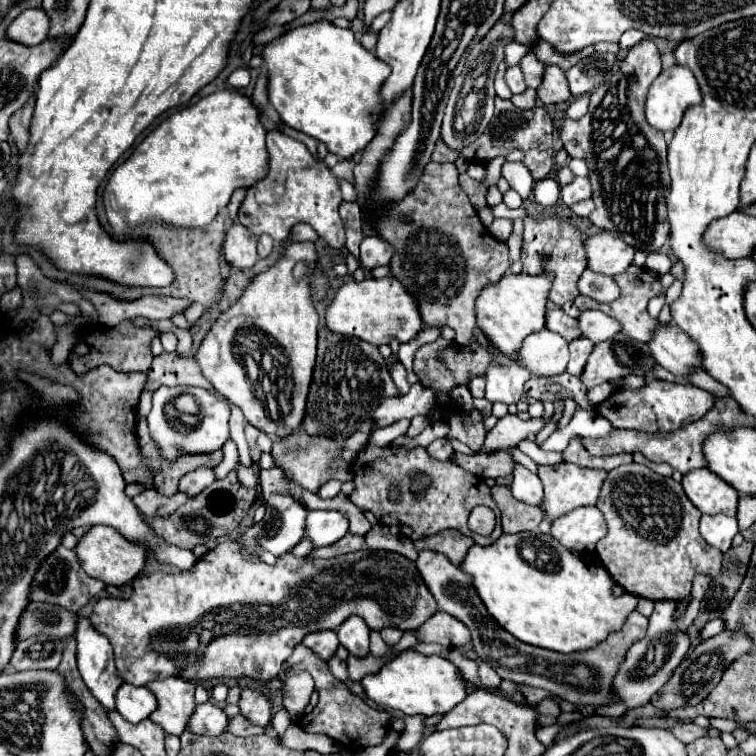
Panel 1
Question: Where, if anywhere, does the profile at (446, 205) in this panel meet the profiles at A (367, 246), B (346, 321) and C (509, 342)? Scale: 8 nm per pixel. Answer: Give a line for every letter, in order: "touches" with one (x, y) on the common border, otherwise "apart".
A: touches (390, 244)
B: touches (413, 297)
C: touches (480, 293)

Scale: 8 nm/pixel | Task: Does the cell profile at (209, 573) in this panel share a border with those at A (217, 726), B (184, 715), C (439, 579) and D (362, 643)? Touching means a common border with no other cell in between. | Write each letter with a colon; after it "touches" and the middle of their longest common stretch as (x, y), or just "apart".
A: apart
B: touches (170, 676)
C: touches (426, 585)
D: touches (359, 617)

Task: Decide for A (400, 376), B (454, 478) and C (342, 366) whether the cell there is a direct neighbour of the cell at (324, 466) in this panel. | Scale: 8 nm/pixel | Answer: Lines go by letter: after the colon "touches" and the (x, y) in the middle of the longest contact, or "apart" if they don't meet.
A: apart
B: touches (352, 472)
C: touches (320, 437)

